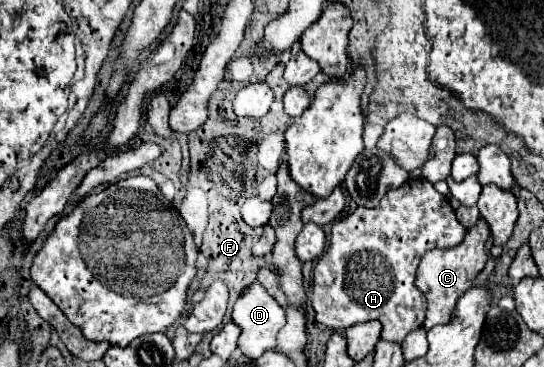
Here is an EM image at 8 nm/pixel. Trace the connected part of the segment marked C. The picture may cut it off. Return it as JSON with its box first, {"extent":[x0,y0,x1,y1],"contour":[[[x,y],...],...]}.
{"extent":[416,218,490,330],"contour":[[[478,218],[478,222],[466,230],[464,240],[454,246],[454,248],[442,248],[442,250],[430,250],[422,256],[420,268],[418,268],[418,278],[416,278],[416,286],[422,290],[422,294],[426,296],[428,302],[428,310],[426,310],[426,322],[424,328],[430,330],[432,326],[438,324],[446,324],[450,322],[450,314],[458,302],[458,298],[474,286],[476,276],[484,270],[486,266],[486,240],[490,236],[490,228],[484,222],[484,218]]]}

